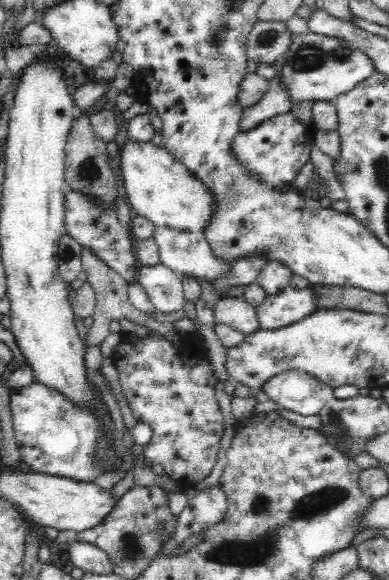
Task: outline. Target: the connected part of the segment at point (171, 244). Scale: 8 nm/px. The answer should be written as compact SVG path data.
M154 225L152 238L158 246L158 263L168 267L180 276L194 275L194 277L202 277L206 281L212 281L212 279L220 279L220 275L224 275L231 267L230 264L226 264L226 262L214 256L212 250L210 250L210 244L206 242L202 232L186 231L184 229L178 231L171 227Z

